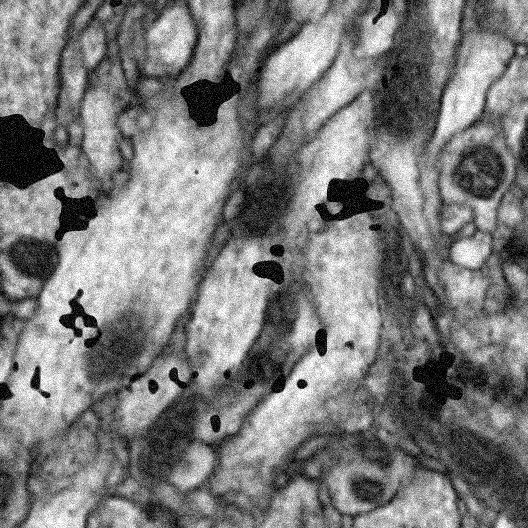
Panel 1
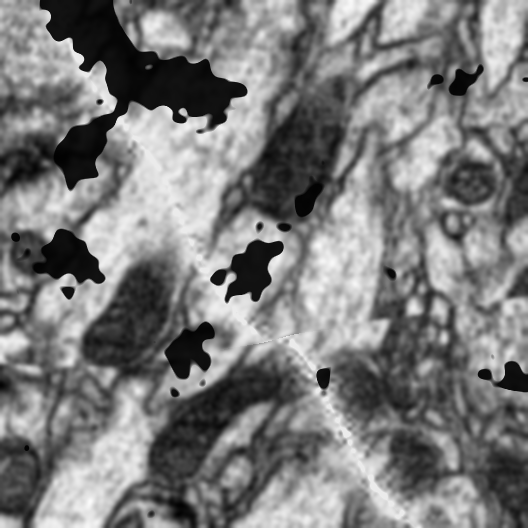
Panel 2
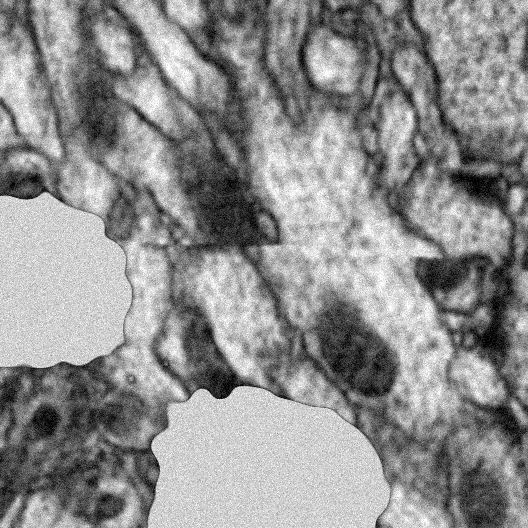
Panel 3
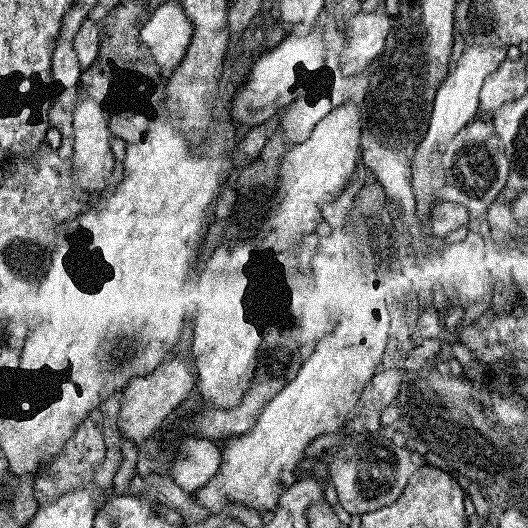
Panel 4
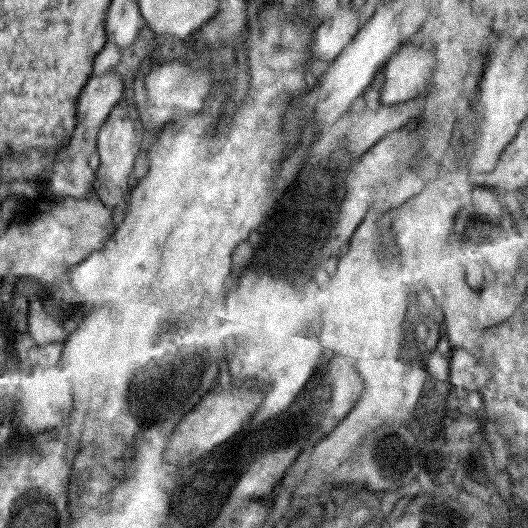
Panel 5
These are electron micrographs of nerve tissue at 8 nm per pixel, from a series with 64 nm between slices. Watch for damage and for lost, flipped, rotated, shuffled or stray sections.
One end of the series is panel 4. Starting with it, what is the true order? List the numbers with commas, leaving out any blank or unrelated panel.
4, 1, 3, 5, 2

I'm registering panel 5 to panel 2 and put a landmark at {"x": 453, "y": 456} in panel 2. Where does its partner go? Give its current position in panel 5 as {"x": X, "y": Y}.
{"x": 484, "y": 519}

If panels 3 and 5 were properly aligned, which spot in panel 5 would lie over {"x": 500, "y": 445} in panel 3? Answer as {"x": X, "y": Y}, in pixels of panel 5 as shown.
{"x": 17, "y": 472}

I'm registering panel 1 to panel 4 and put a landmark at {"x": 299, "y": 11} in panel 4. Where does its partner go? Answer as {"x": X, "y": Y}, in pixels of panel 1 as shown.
{"x": 306, "y": 10}

